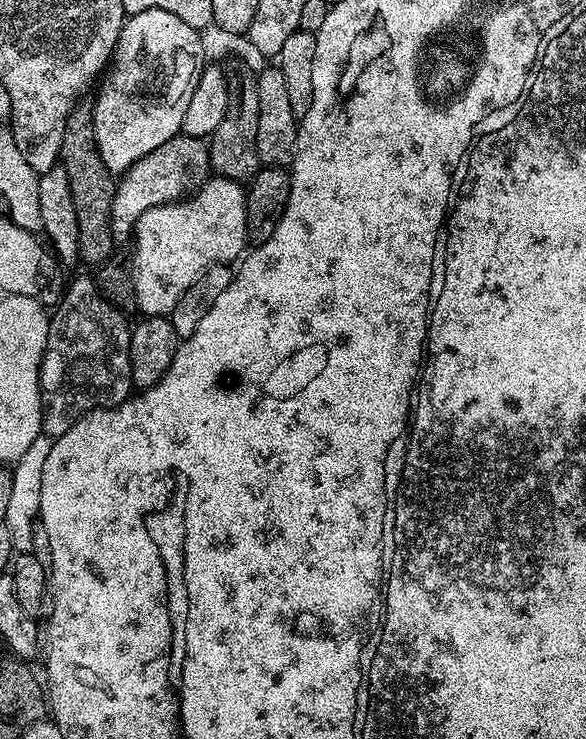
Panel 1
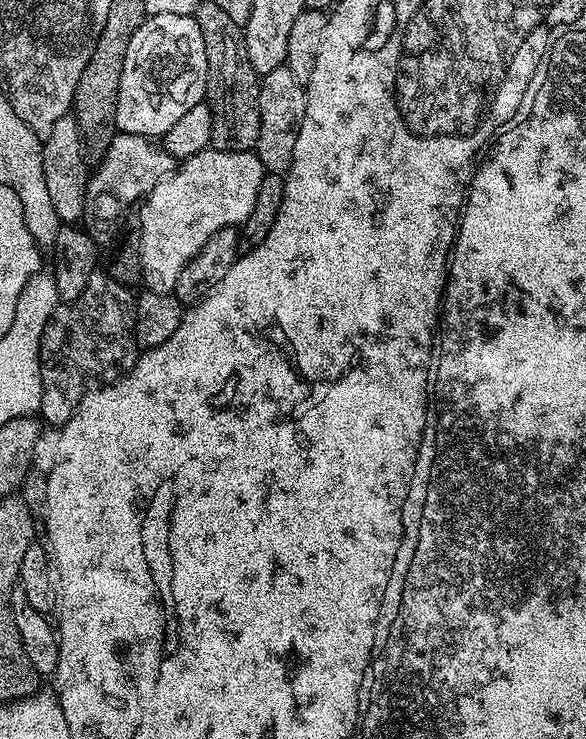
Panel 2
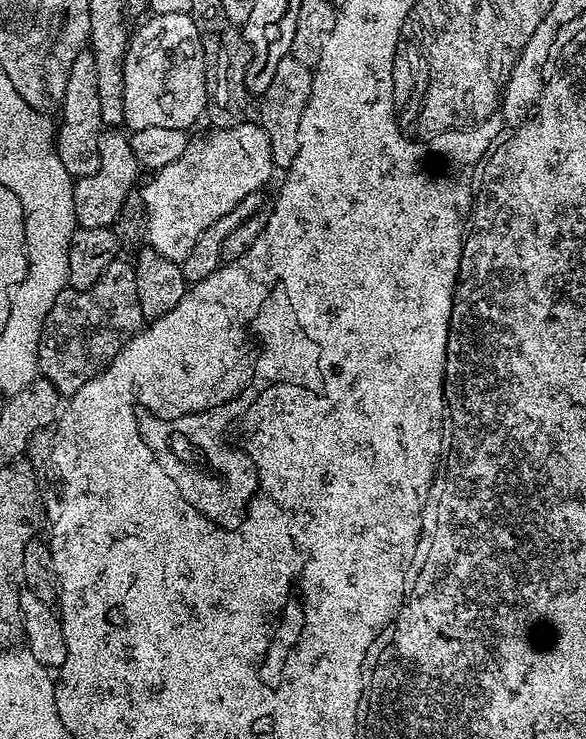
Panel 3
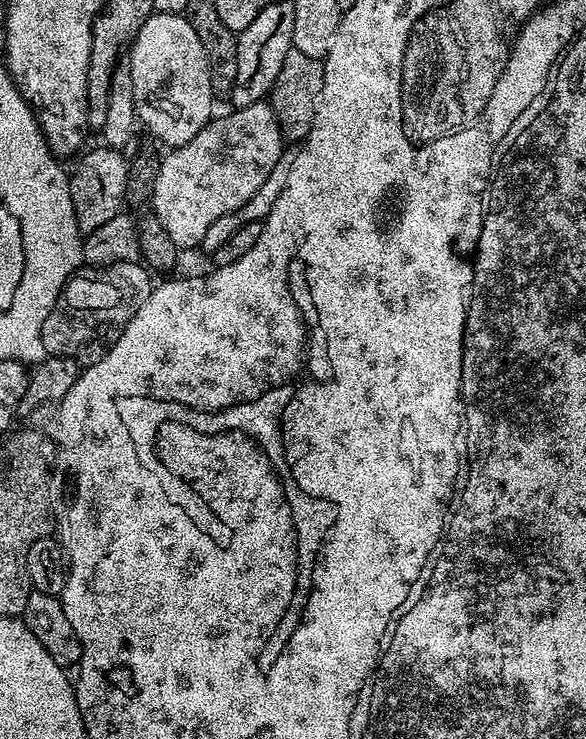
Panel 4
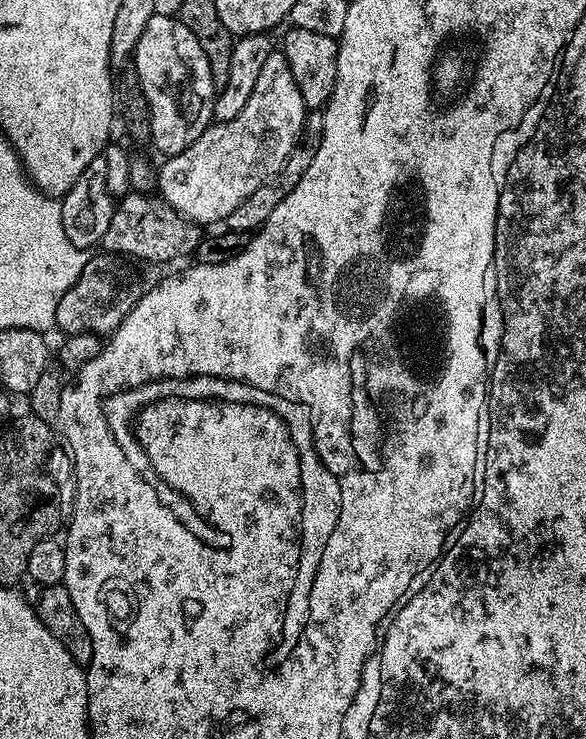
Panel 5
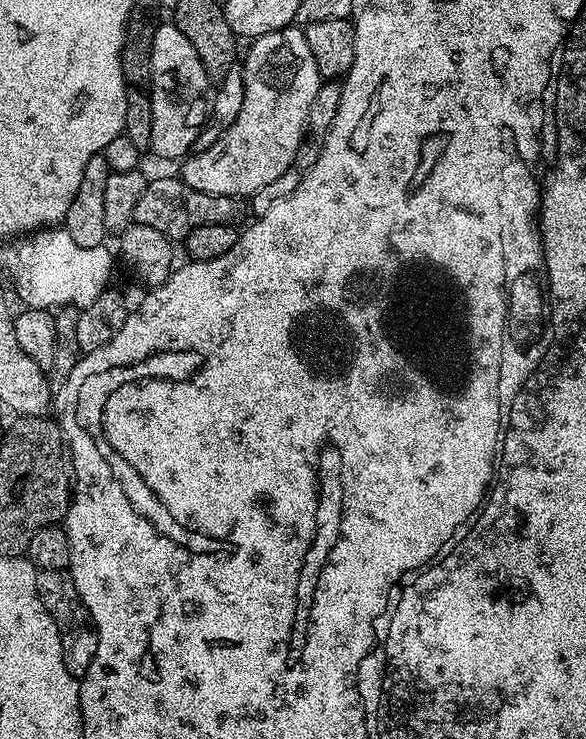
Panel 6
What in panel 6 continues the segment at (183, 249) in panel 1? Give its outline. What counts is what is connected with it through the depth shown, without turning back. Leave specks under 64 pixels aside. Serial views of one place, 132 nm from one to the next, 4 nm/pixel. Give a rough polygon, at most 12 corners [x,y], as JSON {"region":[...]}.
{"region":[[304,28],[255,37],[238,118],[179,165],[251,198],[291,166],[322,77]]}

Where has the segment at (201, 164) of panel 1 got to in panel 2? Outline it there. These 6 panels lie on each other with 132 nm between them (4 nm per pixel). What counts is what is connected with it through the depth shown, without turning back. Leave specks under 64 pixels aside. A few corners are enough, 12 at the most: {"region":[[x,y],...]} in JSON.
{"region":[[117,131],[91,169],[82,227],[115,240],[178,161],[147,136]]}

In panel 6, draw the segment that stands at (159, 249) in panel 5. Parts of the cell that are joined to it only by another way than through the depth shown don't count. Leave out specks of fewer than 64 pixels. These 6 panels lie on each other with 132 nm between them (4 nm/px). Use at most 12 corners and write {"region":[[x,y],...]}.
{"region":[[172,176],[149,179],[135,223],[182,242],[198,226],[236,228],[246,204]]}

